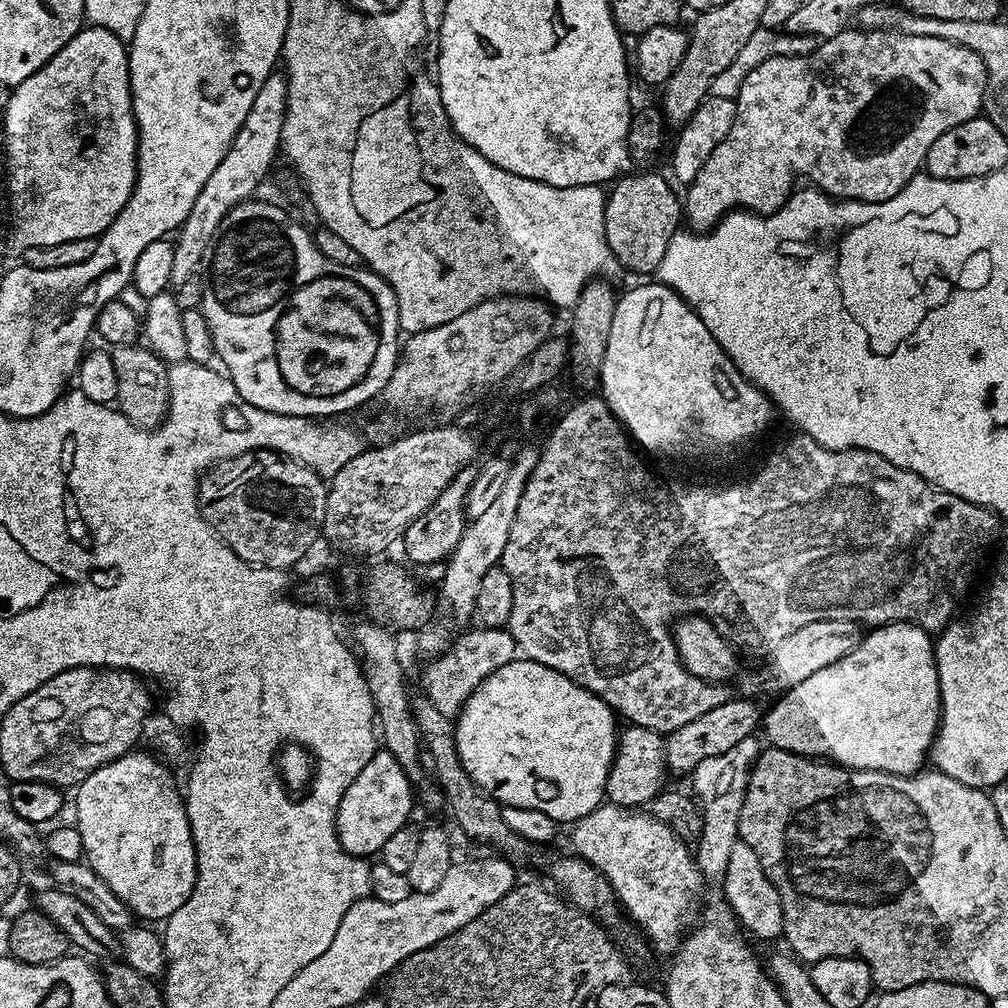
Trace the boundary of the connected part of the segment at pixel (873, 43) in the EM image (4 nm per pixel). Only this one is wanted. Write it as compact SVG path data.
M849 26L844 31L834 34L834 38L821 40L820 45L812 53L805 56L778 56L766 58L760 66L747 74L742 88L737 94L736 117L734 126L730 126L730 134L718 142L714 154L706 158L706 166L698 170L698 178L687 185L682 196L683 215L689 229L703 234L715 228L729 212L747 210L757 214L777 212L792 195L797 187L796 179L805 176L809 185L815 186L831 196L833 200L861 200L867 204L882 202L894 198L924 168L924 160L928 157L930 146L946 134L954 126L981 115L984 102L984 91L988 89L988 75L982 58L974 50L964 44L955 44L946 38L922 38L922 34L902 34L885 30L883 32L865 32L856 26Z

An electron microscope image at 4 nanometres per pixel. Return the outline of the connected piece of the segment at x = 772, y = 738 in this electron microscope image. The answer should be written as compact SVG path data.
M882 624L869 632L846 658L838 658L838 662L810 674L763 713L762 732L768 735L771 747L823 758L844 768L899 776L910 776L925 767L940 728L940 683L933 637L916 624Z

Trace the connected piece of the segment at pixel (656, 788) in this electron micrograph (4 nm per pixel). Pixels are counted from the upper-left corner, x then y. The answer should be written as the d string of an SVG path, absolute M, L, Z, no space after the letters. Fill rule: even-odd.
M628 724L625 729L625 732L623 729L619 733L616 741L616 756L612 760L612 769L608 771L604 794L609 804L639 809L665 791L664 776L668 772L668 763L664 757L665 737L637 724Z

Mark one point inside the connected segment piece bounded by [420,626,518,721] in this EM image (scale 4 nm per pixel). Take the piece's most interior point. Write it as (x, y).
(448, 680)

